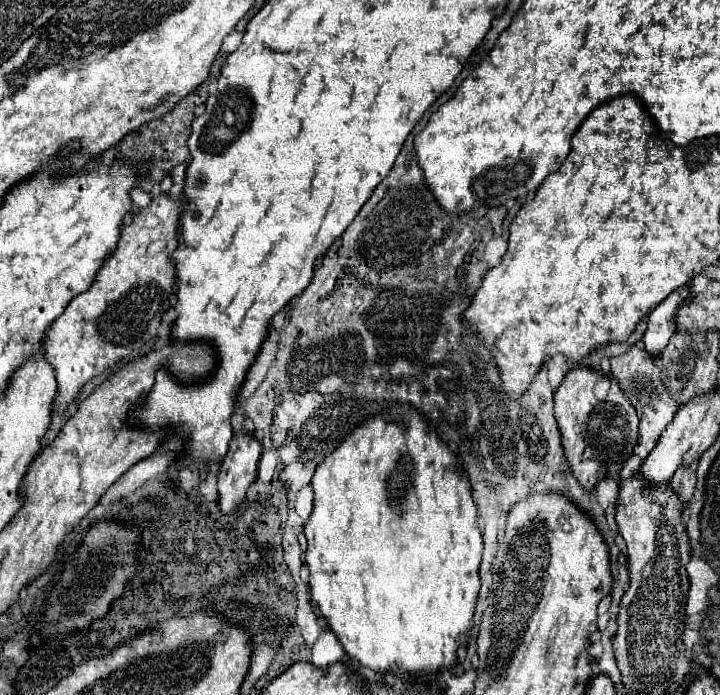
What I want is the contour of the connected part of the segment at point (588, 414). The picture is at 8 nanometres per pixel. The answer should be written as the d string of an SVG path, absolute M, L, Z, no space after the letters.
M588 366L572 368L554 394L554 412L564 438L566 460L584 490L592 490L602 478L620 480L620 470L638 442L638 416L618 380Z

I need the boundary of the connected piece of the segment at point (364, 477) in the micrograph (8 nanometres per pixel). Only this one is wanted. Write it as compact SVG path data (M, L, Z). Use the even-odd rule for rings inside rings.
M404 404L402 408L408 408L412 412L412 422L408 428L404 428L402 422L394 422L388 414L370 416L362 420L350 432L342 444L316 468L312 476L312 490L314 490L314 508L312 514L304 526L304 534L308 538L308 550L306 550L306 562L310 568L310 600L312 606L320 610L320 614L326 618L330 630L338 636L342 642L346 654L360 662L360 666L370 668L374 672L408 672L408 674L422 674L422 672L434 672L440 668L450 668L458 660L458 650L464 646L464 642L470 638L472 628L472 616L474 606L480 590L480 578L478 568L482 560L482 536L476 524L476 506L472 502L472 488L468 482L468 476L456 468L456 456L450 454L448 446L436 436L436 432L428 430L428 424L422 418L422 412L410 404Z

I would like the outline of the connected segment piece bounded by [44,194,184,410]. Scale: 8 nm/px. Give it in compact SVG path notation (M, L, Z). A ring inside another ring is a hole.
M158 194L144 210L132 216L130 224L122 224L118 246L106 256L102 268L96 272L92 286L86 292L74 296L68 308L48 328L44 342L46 358L52 364L60 386L58 396L54 400L54 410L66 408L68 404L76 402L80 388L90 378L108 372L110 368L116 366L120 358L138 352L158 336L158 326L164 312L168 312L174 304L176 266L170 258L178 248L178 220L182 208L184 208L184 196L180 196L180 200L172 200L168 194Z

